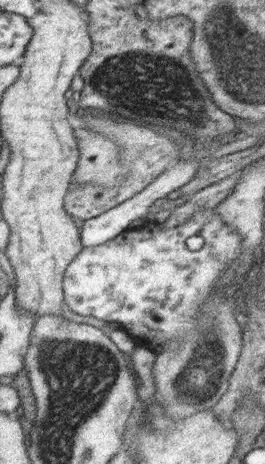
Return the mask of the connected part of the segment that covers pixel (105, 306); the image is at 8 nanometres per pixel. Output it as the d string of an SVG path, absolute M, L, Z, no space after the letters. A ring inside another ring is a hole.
M214 208L195 211L192 218L171 228L148 220L142 227L126 229L102 245L83 247L68 264L63 275L64 301L75 314L121 324L121 329L136 343L141 341L154 352L160 353L172 339L178 337L182 341L190 331L196 329L194 320L198 318L203 301L217 290L222 293L221 299L226 298L226 293L222 291L224 283L221 283L221 277L235 263L235 259L239 259L242 246L239 231L224 223ZM194 235L204 238L204 245L200 250L192 251L186 246L186 239Z

